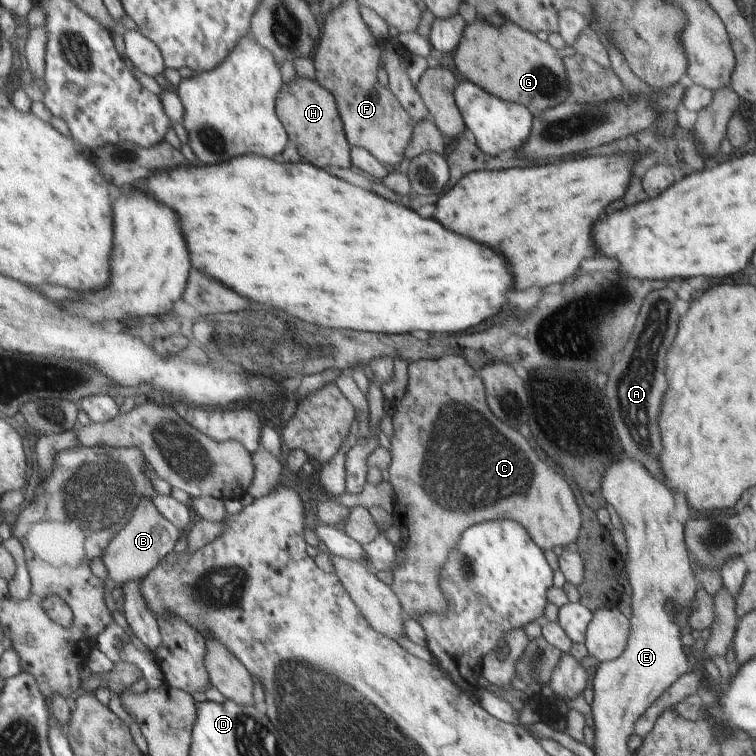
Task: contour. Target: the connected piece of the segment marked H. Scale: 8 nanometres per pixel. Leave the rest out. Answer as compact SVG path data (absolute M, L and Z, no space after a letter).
M299 77L279 90L275 100L275 115L284 130L287 130L289 142L295 146L302 161L316 168L349 169L350 146L346 140L342 120L338 116L337 104L331 92L323 89L314 78Z

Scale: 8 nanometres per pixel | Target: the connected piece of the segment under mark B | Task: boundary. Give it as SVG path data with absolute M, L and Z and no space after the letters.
M144 499L135 510L130 523L114 537L103 554L108 578L120 589L128 583L145 579L175 548L179 530L155 507L153 499Z

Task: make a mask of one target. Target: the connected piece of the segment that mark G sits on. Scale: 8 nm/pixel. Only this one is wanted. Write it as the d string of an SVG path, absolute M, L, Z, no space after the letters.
M501 17L493 24L489 24L484 18L475 20L473 24L467 24L462 31L461 43L455 50L454 62L457 72L467 81L503 101L525 105L533 115L542 114L547 108L552 108L556 104L574 100L567 87L565 65L555 50L547 42L539 40L537 36L529 34Z

